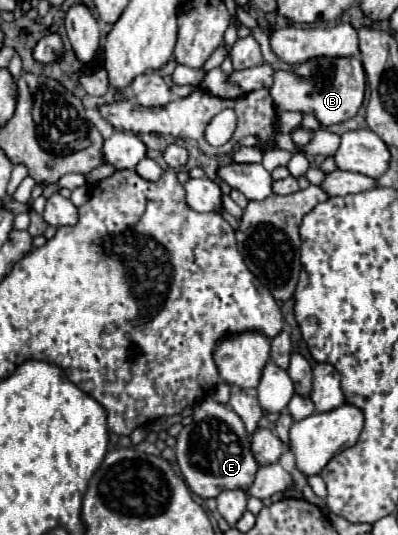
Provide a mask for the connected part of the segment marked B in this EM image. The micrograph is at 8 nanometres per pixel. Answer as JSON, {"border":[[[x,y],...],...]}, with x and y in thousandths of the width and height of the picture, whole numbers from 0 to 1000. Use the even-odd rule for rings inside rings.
{"border":[[[791,108],[731,135],[696,131],[681,161],[681,179],[696,209],[751,206],[761,213],[786,209],[807,236],[837,236],[867,228],[897,213],[912,194],[917,172],[917,131],[902,108]]]}

